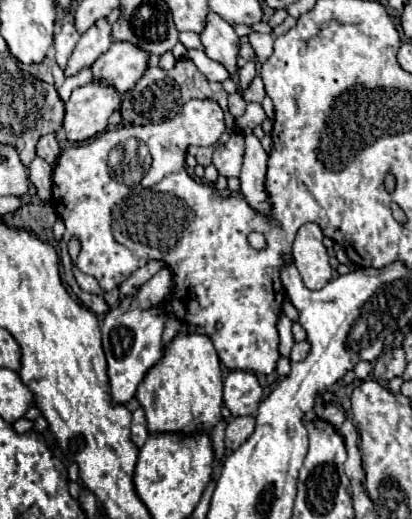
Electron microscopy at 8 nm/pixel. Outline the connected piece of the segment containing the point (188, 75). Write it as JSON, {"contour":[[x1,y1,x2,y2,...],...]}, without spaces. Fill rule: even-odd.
{"contour":[[181,59,181,61,177,61,175,67,169,69,169,71,163,71,163,69,159,69,159,67,151,67,151,69,147,69,147,71,143,73,143,77,137,81,137,85,135,85,133,89,129,89,129,91,123,95,121,115,123,115,123,119,129,121,129,123,135,123,135,125,149,125,149,123,157,123,157,121,165,121,165,119,169,119,169,117,173,117,173,115,177,113,177,109,179,109,185,101,189,101,189,99,213,99,213,101,217,101,217,103,221,105,221,109,225,111,225,127,227,127,227,129,225,129,225,133,221,135,221,139,217,141,217,144,211,145,211,147,189,147,187,149,187,153,193,155,193,157,197,159,199,165,207,167,207,165,211,163,211,155,213,155,216,145,225,143,225,141,235,133,235,117,233,117,233,115,229,113,229,109,227,109,227,93,223,91,221,83,209,81,205,75,201,75,201,73,197,71,197,67,195,67,189,59]]}

